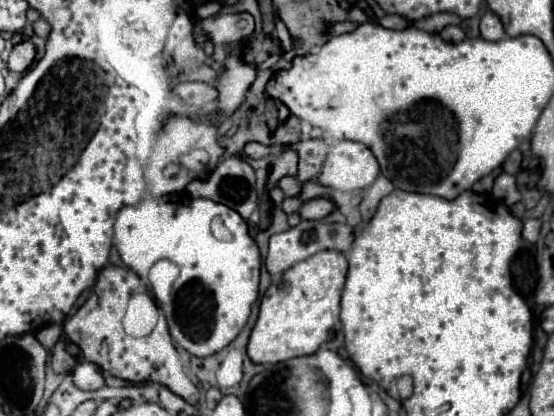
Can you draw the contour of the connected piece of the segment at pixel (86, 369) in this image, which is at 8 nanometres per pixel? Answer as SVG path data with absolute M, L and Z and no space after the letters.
M92 362L78 364L72 372L72 380L80 390L98 390L104 386L102 370L100 370L100 366L96 366Z

